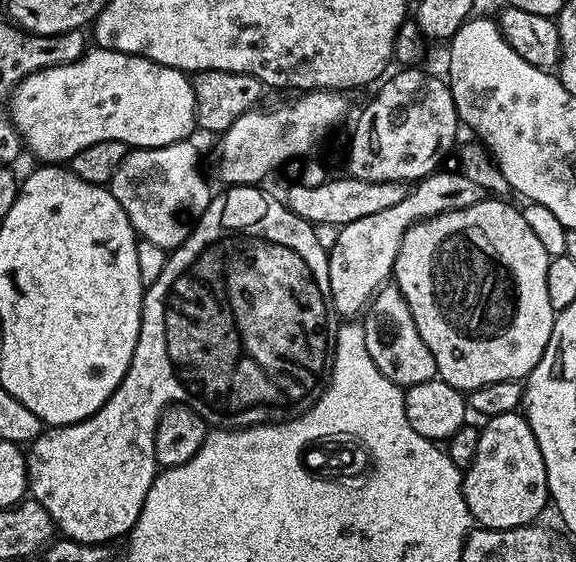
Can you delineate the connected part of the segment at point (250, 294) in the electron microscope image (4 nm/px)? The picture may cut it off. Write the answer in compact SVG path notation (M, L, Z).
M229 186L223 192L225 194L217 193L213 197L206 212L193 225L188 239L169 253L166 268L162 268L162 276L158 276L158 280L154 280L154 284L145 289L138 348L134 348L134 360L130 360L130 368L126 370L126 376L122 378L122 384L118 384L114 396L110 396L110 400L94 416L78 424L45 429L44 433L39 434L27 447L28 494L31 501L42 504L42 508L50 512L53 527L65 538L73 538L85 546L99 546L115 543L115 538L132 533L134 524L142 512L142 506L146 504L150 484L154 484L158 473L156 429L160 426L160 419L164 417L164 412L169 406L183 404L192 407L212 428L243 430L245 426L283 422L305 413L322 397L328 383L332 381L332 369L336 359L338 315L330 292L328 250L316 235L319 234L317 227L295 215L279 197L276 199L274 195L267 194L260 186Z

